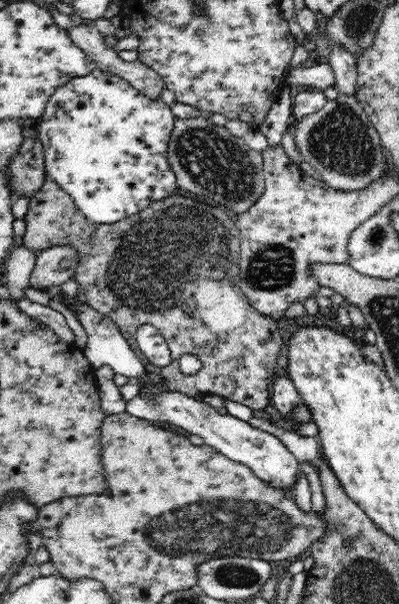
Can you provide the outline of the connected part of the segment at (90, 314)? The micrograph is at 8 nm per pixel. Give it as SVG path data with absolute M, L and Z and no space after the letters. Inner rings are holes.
M79 301L76 304L79 309L78 319L88 335L87 349L83 353L93 369L109 365L114 373L129 378L143 377L148 371L143 369L139 357L132 351L127 340L123 339L115 323L87 304L79 304Z

